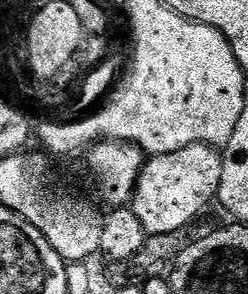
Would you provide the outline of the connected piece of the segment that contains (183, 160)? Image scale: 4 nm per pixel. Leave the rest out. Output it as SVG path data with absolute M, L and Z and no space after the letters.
M189 145L180 151L151 156L143 164L134 188L132 208L147 234L171 233L193 226L193 221L217 198L222 155L212 145Z

